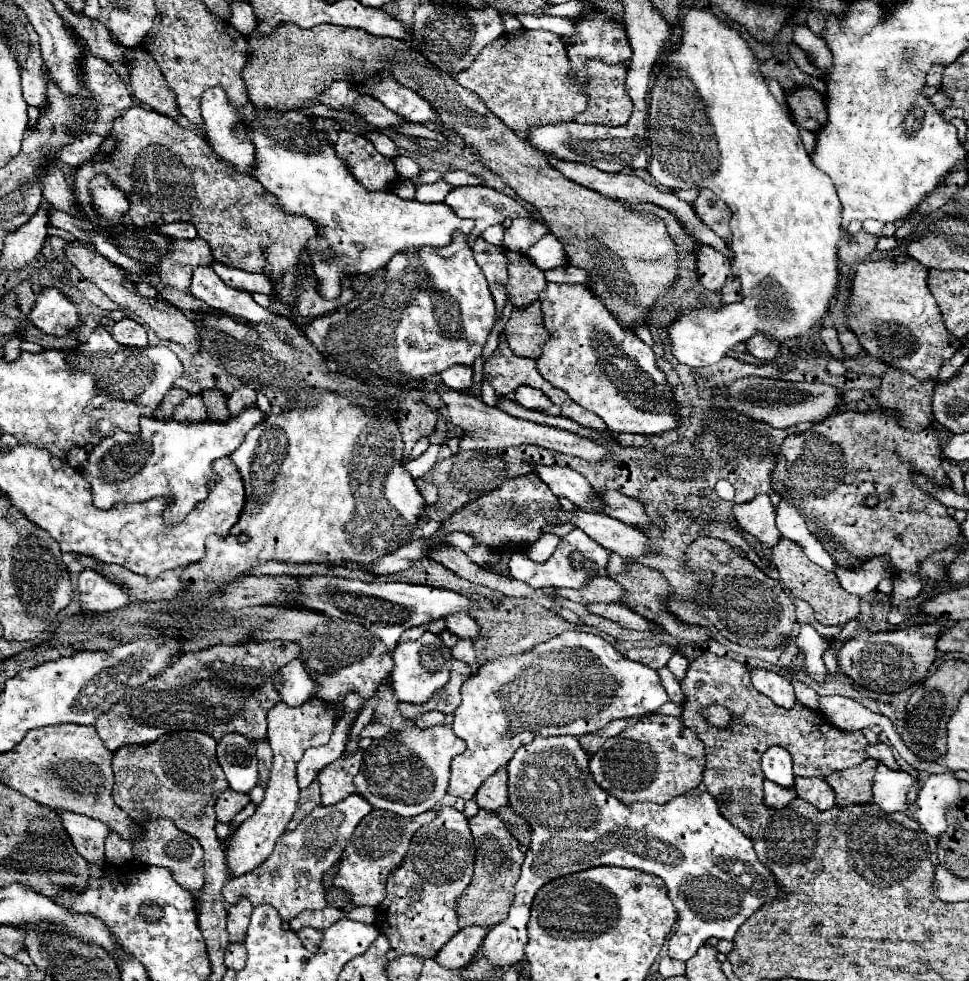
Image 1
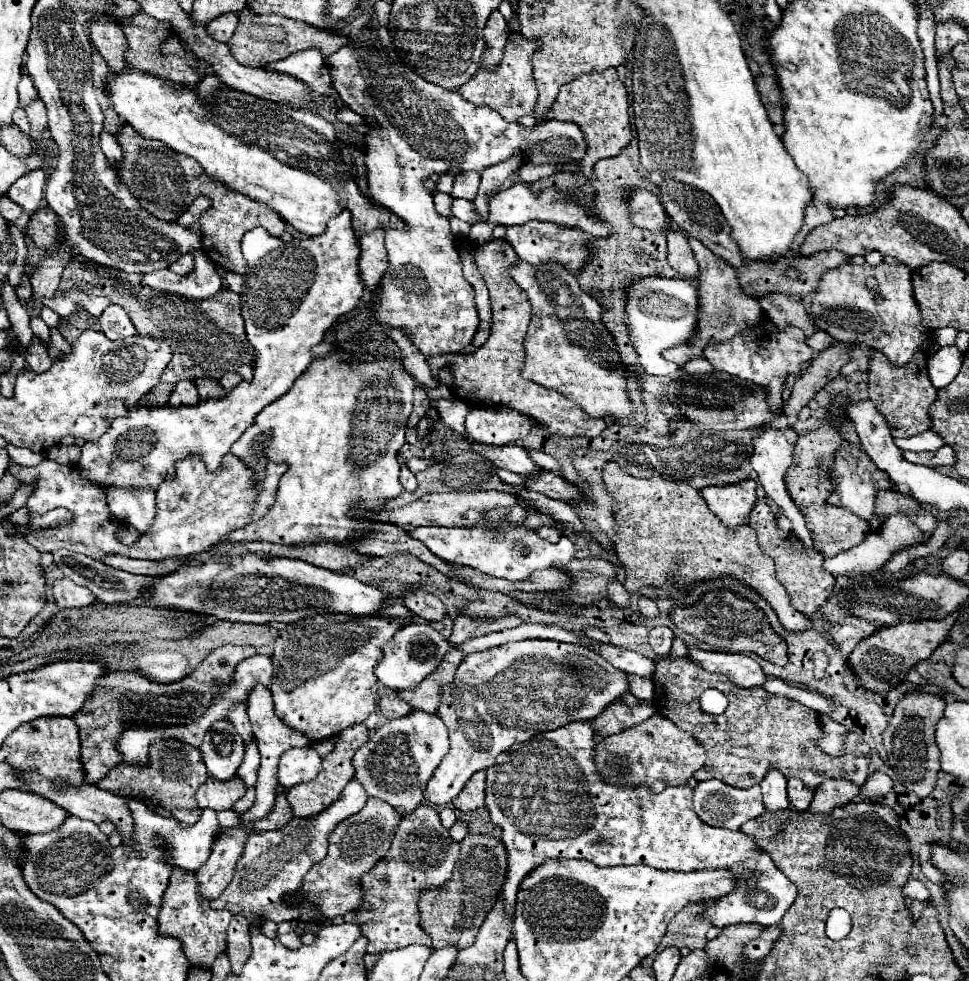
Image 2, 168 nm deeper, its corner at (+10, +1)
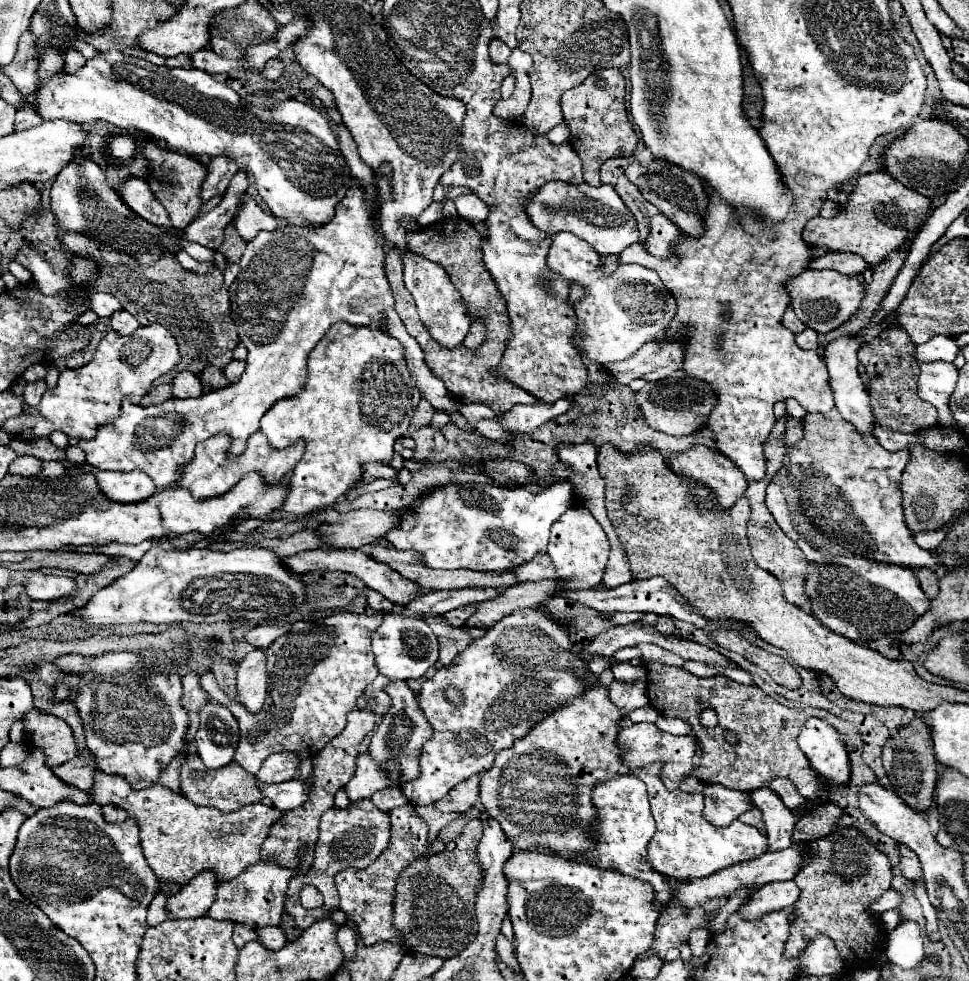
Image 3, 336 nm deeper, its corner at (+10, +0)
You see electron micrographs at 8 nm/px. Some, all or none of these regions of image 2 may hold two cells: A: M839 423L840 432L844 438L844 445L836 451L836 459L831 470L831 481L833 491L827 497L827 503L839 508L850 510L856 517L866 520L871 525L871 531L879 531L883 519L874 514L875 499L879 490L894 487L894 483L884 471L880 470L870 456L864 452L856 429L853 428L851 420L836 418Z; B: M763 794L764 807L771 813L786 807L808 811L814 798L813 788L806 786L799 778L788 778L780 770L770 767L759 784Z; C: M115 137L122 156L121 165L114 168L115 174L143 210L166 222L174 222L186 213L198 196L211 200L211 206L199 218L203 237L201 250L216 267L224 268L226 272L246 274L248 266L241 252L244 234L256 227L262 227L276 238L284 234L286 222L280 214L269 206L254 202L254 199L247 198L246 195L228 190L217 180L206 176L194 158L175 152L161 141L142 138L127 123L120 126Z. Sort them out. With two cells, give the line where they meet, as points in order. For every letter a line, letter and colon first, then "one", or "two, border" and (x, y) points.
A: one
B: two, border (787, 779), (786, 795), (790, 806)
C: one

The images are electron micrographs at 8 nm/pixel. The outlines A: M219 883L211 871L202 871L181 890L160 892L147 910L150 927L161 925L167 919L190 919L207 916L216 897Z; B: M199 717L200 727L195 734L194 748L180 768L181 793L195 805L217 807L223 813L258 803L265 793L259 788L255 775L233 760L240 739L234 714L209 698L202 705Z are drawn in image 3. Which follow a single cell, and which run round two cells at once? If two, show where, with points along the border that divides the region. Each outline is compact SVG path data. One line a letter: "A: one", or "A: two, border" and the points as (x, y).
A: two, border (175, 891), (164, 904), (167, 918)
B: two, border (192, 750), (208, 767), (214, 769), (233, 760)

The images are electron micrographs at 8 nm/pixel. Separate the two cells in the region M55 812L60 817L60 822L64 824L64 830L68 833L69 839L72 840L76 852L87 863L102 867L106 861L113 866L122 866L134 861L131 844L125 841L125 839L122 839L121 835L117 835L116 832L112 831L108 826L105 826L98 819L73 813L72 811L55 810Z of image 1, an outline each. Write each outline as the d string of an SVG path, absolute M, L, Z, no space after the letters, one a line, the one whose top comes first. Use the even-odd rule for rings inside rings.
M55 810L64 830L72 840L76 852L91 865L102 867L105 865L105 840L111 829L87 815L72 811Z
M112 830L105 840L105 860L113 866L122 866L134 861L131 844Z

